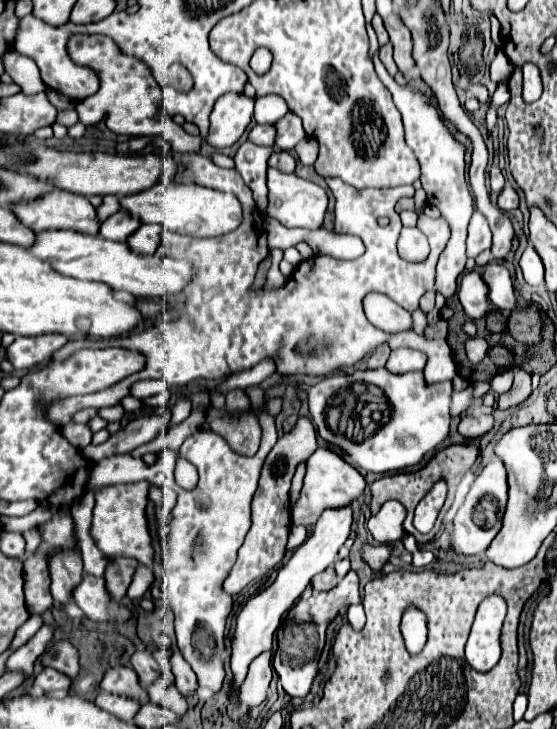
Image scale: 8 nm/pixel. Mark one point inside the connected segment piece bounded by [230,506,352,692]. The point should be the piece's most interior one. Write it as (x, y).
(255, 625)

